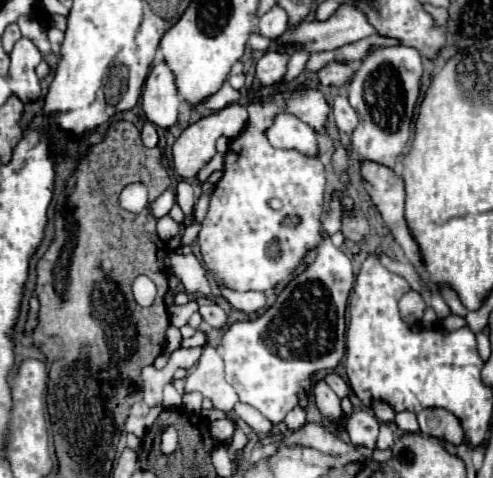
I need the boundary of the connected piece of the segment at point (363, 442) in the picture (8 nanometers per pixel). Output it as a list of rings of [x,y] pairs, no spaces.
[[[363,408],[359,412],[351,412],[347,416],[347,434],[351,438],[353,446],[365,446],[373,448],[377,434],[379,434],[379,420],[373,416],[369,408]]]

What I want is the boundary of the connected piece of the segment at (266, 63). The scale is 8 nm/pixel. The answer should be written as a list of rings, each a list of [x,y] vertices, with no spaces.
[[[265,54],[265,56],[261,56],[257,60],[257,66],[255,66],[251,92],[257,92],[259,88],[265,88],[265,86],[273,86],[285,74],[287,60],[289,60],[287,54]]]

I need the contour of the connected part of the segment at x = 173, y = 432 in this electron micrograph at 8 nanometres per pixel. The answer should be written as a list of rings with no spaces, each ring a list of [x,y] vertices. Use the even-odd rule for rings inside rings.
[[[165,426],[161,430],[161,454],[169,456],[177,450],[179,446],[179,434],[177,434],[177,428],[175,426]]]

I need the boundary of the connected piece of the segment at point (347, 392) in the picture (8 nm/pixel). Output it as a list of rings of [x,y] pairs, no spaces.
[[[327,374],[327,378],[325,378],[325,382],[333,388],[333,392],[339,396],[339,398],[343,398],[343,396],[349,396],[349,398],[353,398],[355,394],[353,394],[353,390],[349,388],[349,384],[341,378],[341,376],[337,376],[337,374]]]

